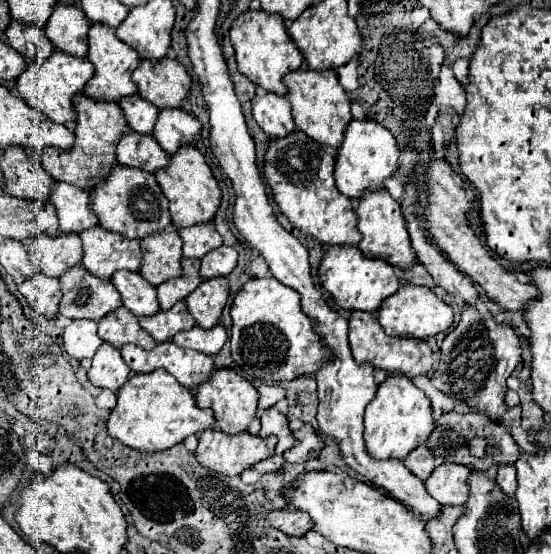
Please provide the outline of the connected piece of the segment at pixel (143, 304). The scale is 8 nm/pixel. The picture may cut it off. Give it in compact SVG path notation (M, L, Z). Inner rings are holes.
M122 269L120 273L112 275L112 283L122 295L122 305L128 307L136 317L154 315L156 311L160 311L156 287L148 285L148 281L144 281L140 273L128 273Z

